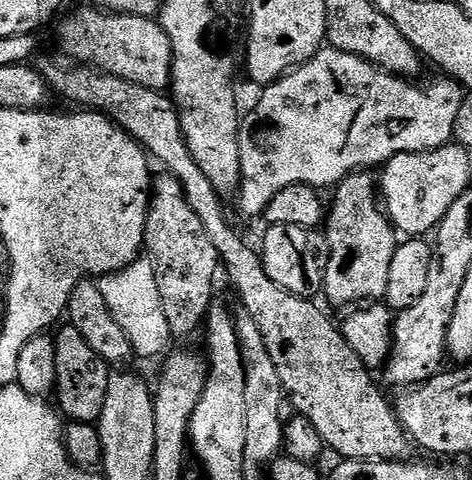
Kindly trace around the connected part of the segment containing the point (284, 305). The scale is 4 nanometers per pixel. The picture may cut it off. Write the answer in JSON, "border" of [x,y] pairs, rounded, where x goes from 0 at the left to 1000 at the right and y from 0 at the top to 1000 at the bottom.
{"border":[[[117,113],[117,117],[89,117],[78,119],[81,129],[76,129],[76,144],[83,156],[93,163],[100,185],[108,194],[114,192],[123,200],[133,200],[140,208],[150,208],[150,219],[163,221],[174,229],[197,229],[201,233],[214,233],[218,242],[233,244],[252,267],[258,267],[263,273],[278,283],[292,300],[299,300],[303,308],[309,310],[311,319],[328,335],[337,333],[345,342],[350,356],[362,367],[371,367],[373,373],[381,379],[381,388],[390,396],[390,404],[398,413],[398,429],[407,429],[407,438],[415,444],[415,454],[424,454],[424,463],[432,469],[432,479],[441,479],[441,496],[449,502],[449,513],[458,513],[462,523],[464,544],[475,552],[475,567],[487,573],[487,583],[496,590],[496,600],[504,606],[504,617],[513,623],[511,640],[519,650],[530,656],[534,671],[542,671],[542,681],[551,685],[551,696],[559,702],[559,721],[568,721],[568,738],[576,746],[576,754],[585,760],[585,779],[593,779],[593,796],[597,798],[597,815],[606,819],[606,831],[619,844],[623,840],[621,856],[633,867],[642,867],[653,879],[661,879],[661,888],[669,888],[669,904],[678,904],[684,927],[693,935],[699,933],[703,940],[716,948],[716,954],[725,958],[860,958],[867,952],[869,933],[873,935],[871,919],[864,915],[858,896],[852,894],[852,883],[843,875],[843,860],[831,848],[828,835],[826,842],[818,835],[818,825],[814,819],[801,810],[801,800],[790,792],[786,769],[780,769],[771,763],[771,754],[763,754],[763,746],[754,738],[754,729],[746,729],[746,721],[737,721],[737,713],[729,704],[722,681],[714,673],[706,675],[678,644],[665,635],[667,627],[663,623],[650,621],[646,617],[629,617],[619,613],[610,604],[602,604],[593,596],[585,596],[585,588],[576,588],[576,579],[568,579],[568,571],[559,563],[555,552],[555,535],[544,523],[538,525],[528,517],[525,510],[513,502],[513,492],[502,483],[500,477],[487,469],[487,458],[479,452],[479,438],[470,429],[475,425],[472,410],[466,410],[458,404],[458,396],[449,390],[449,379],[441,379],[441,371],[432,365],[432,354],[424,354],[424,346],[415,346],[415,329],[407,329],[407,313],[398,313],[398,300],[390,288],[390,275],[381,263],[381,250],[377,246],[377,227],[369,223],[367,206],[350,190],[333,192],[320,183],[307,183],[305,179],[288,179],[288,171],[271,171],[263,163],[246,163],[237,154],[227,150],[214,150],[208,142],[193,142],[186,133],[174,133],[165,125],[153,123],[150,117],[136,117],[129,113]]]}

